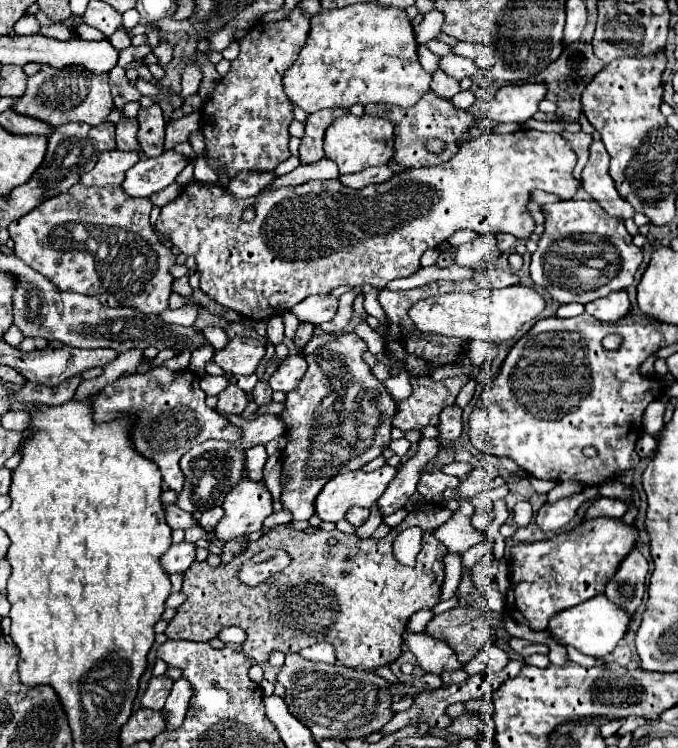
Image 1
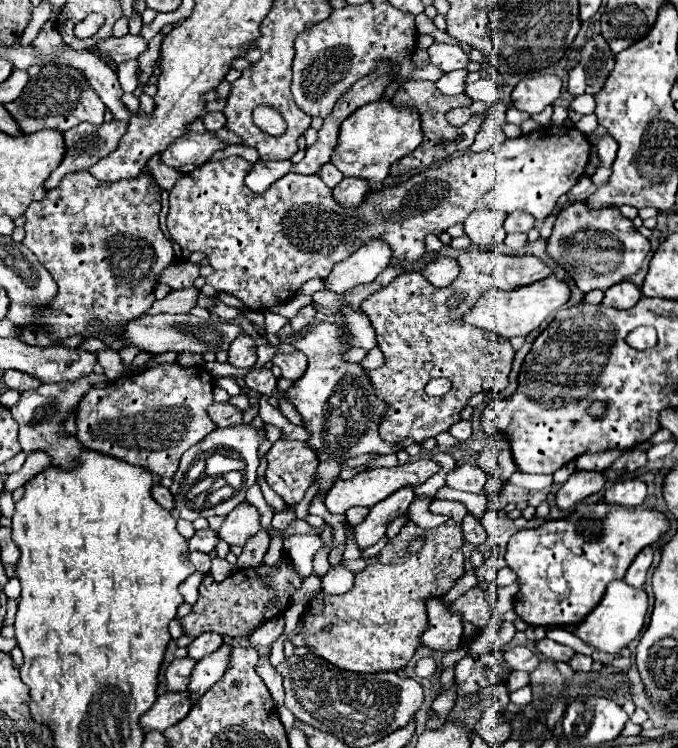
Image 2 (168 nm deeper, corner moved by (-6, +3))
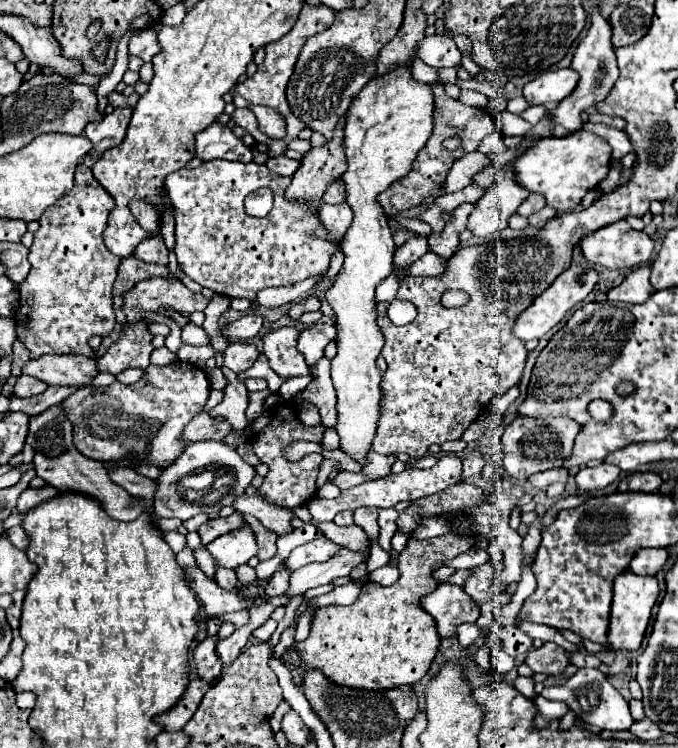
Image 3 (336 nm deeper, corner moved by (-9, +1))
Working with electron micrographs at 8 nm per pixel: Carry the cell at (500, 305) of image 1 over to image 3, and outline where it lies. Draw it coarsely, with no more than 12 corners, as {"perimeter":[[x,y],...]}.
{"perimeter":[[572,263],[514,323],[520,339],[540,339],[598,283]]}

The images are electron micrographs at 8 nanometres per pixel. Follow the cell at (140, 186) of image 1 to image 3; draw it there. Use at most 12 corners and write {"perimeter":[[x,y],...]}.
{"perimeter":[[228,125],[196,135],[196,157],[250,163],[254,153]]}

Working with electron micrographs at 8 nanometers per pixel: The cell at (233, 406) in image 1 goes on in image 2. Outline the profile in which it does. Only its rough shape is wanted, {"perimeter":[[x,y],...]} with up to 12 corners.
{"perimeter":[[231,403],[207,411],[217,427],[243,423],[243,411]]}

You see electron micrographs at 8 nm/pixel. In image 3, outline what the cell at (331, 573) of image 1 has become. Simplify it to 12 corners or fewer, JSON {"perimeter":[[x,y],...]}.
{"perimeter":[[470,537],[410,539],[400,579],[320,607],[302,667],[350,689],[412,687],[438,651],[418,601]]}

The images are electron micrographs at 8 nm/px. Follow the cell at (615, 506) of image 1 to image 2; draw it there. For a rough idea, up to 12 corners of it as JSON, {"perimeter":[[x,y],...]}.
{"perimeter":[[641,479],[617,481],[603,503],[639,507],[647,495]]}

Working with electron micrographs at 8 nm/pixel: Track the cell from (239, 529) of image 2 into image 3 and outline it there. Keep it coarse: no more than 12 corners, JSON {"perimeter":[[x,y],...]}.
{"perimeter":[[252,529],[226,533],[206,549],[216,567],[236,569],[258,553]]}

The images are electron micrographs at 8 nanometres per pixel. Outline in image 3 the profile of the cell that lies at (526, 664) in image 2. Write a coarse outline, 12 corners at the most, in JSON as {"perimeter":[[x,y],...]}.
{"perimeter":[[556,643],[530,649],[526,663],[544,675],[562,675],[570,653]]}

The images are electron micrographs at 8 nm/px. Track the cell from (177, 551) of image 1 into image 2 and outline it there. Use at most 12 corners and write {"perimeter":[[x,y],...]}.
{"perimeter":[[213,529],[195,531],[189,551],[211,553],[217,545]]}

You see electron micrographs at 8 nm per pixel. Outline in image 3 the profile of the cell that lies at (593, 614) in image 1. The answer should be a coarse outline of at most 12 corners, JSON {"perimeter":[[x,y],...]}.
{"perimeter":[[628,569],[614,579],[608,643],[640,649],[660,587]]}

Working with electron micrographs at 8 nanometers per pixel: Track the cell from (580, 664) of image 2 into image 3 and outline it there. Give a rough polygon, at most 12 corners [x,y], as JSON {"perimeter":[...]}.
{"perimeter":[[578,669],[564,685],[544,687],[566,701],[578,723],[624,731],[628,701],[598,669]]}

